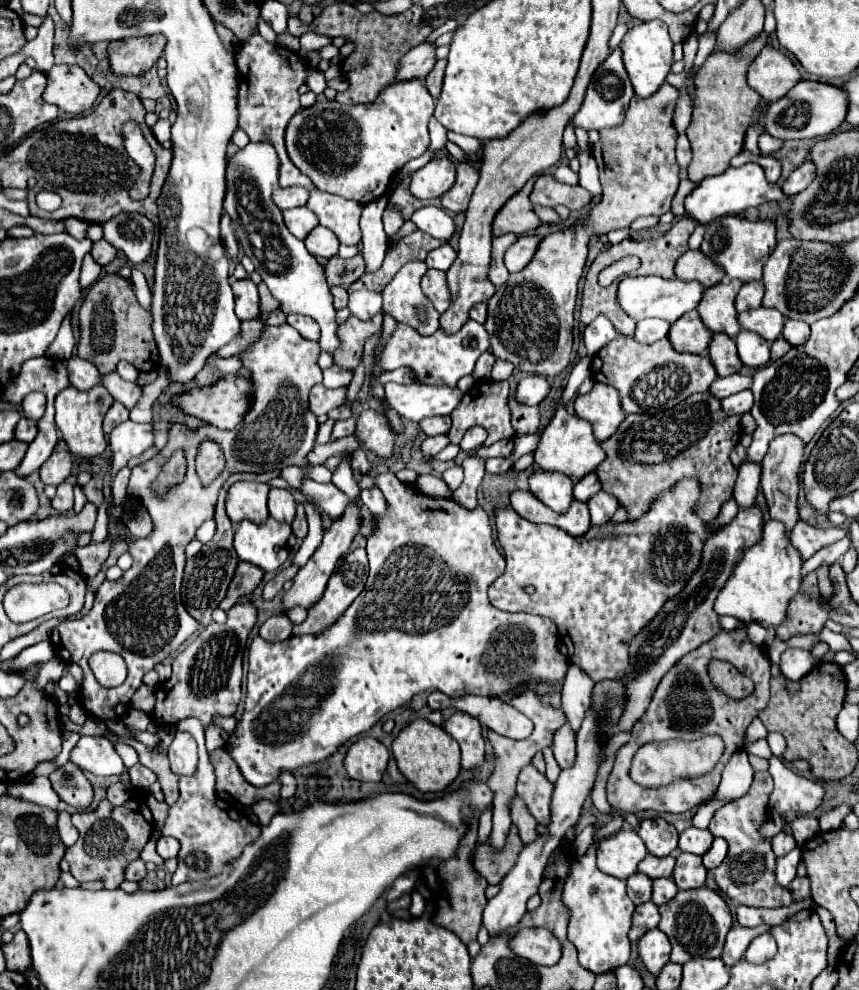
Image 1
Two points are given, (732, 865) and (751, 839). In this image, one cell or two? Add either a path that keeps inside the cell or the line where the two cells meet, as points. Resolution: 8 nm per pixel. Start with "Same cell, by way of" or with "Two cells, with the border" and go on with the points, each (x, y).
Same cell, by way of (740, 859)

